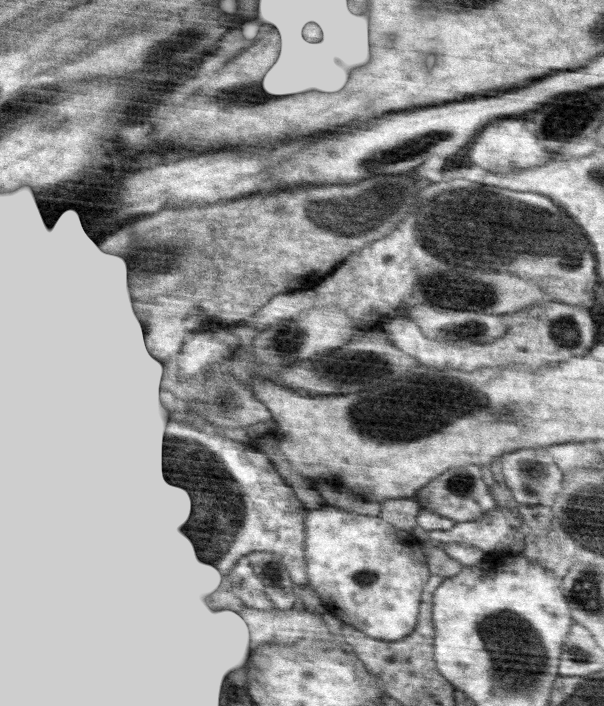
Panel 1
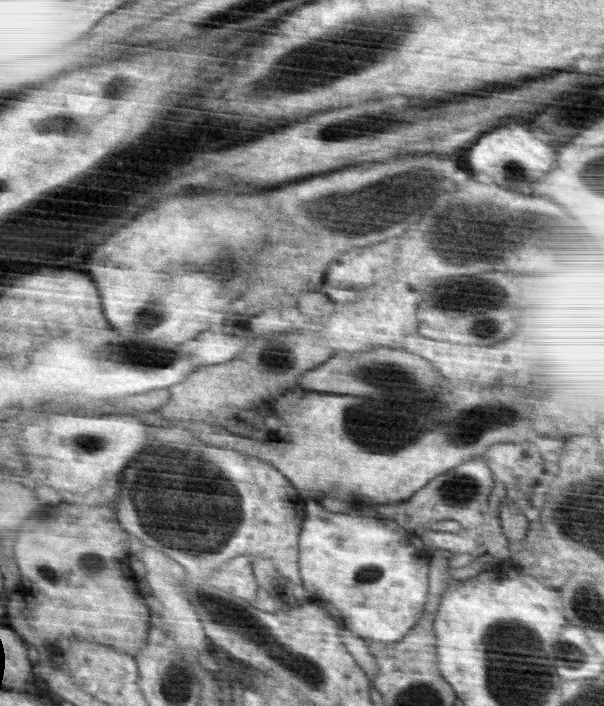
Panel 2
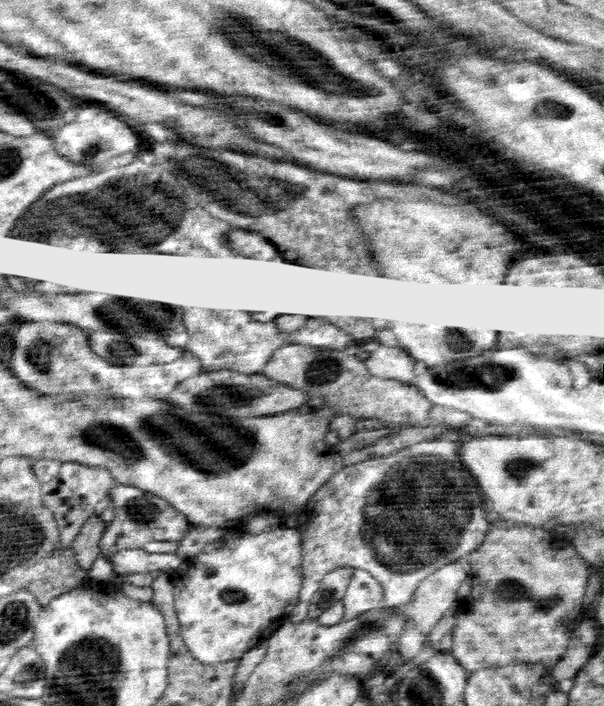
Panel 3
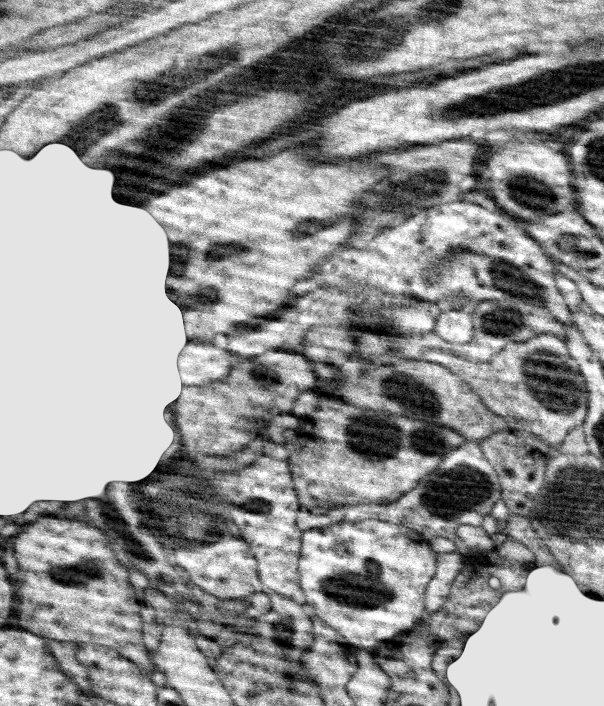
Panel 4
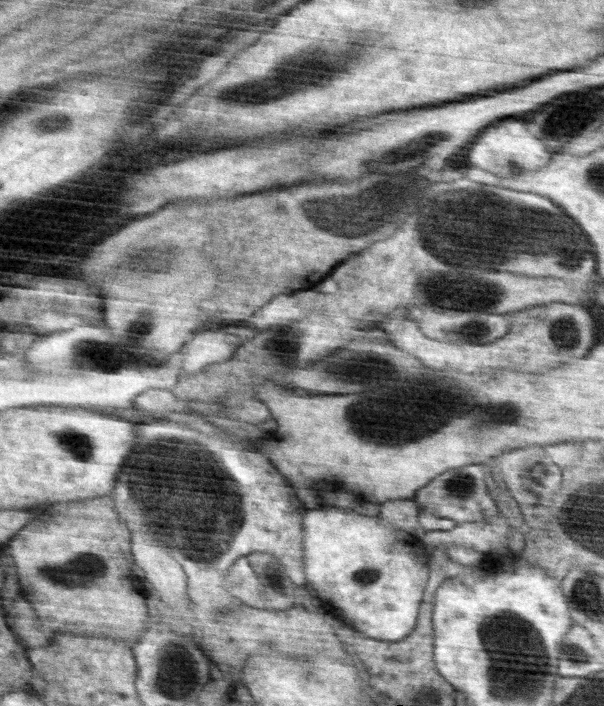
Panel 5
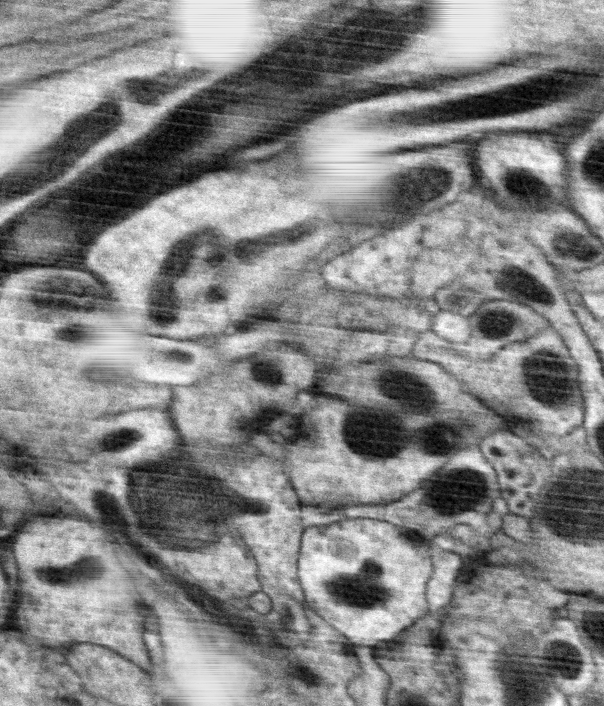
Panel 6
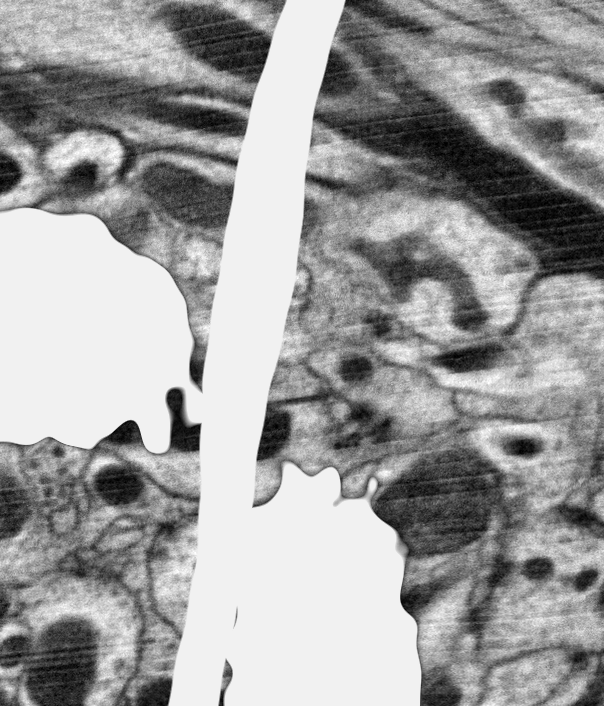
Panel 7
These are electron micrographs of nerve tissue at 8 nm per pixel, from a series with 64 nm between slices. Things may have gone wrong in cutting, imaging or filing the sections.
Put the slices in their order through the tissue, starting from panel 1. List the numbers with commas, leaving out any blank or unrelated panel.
1, 5, 3, 2, 7, 6, 4

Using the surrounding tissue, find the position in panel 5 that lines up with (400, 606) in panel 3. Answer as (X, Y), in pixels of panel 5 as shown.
(201, 592)

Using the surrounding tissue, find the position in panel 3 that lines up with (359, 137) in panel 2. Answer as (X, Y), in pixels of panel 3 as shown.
(246, 121)

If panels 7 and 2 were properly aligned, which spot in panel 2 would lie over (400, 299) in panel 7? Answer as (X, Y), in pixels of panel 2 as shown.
(223, 295)

